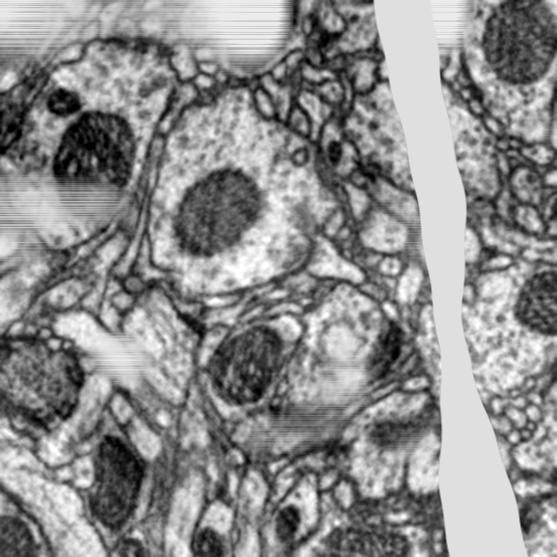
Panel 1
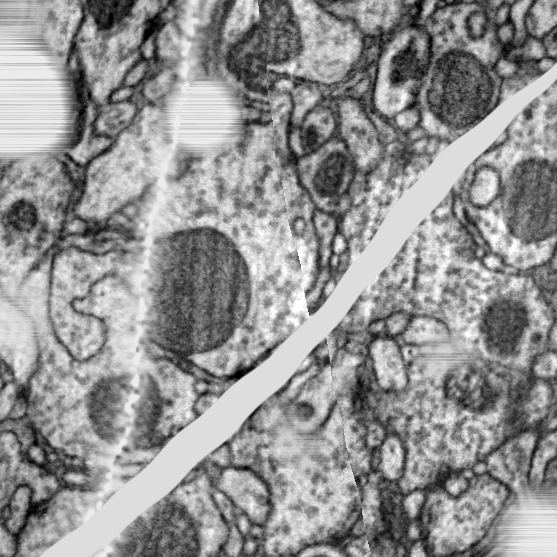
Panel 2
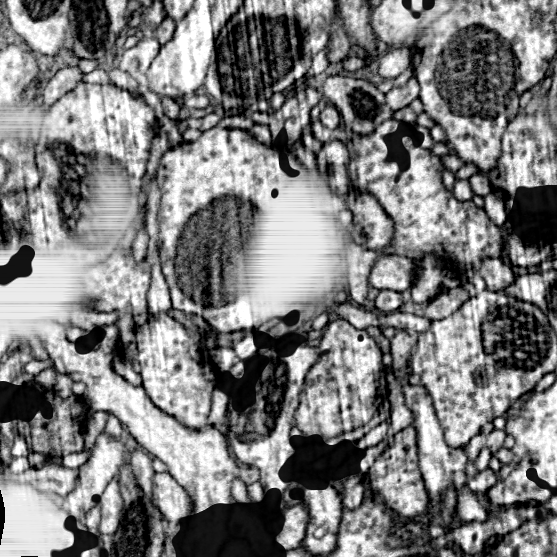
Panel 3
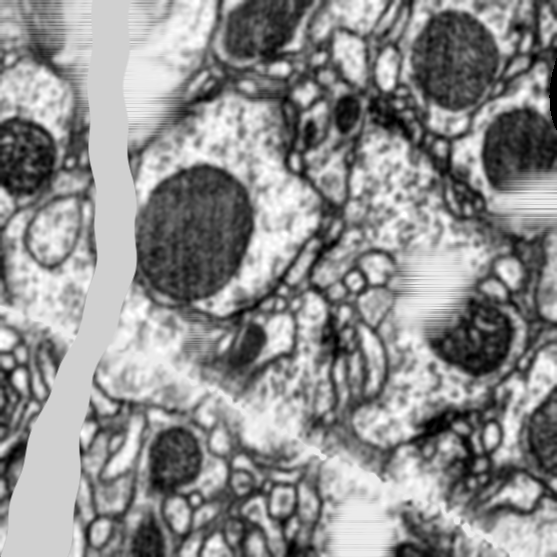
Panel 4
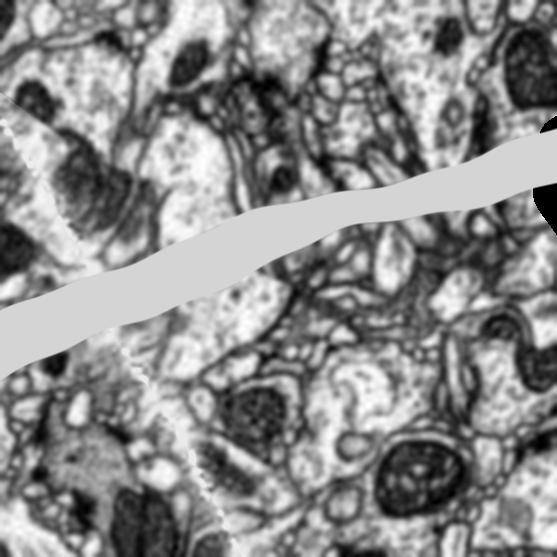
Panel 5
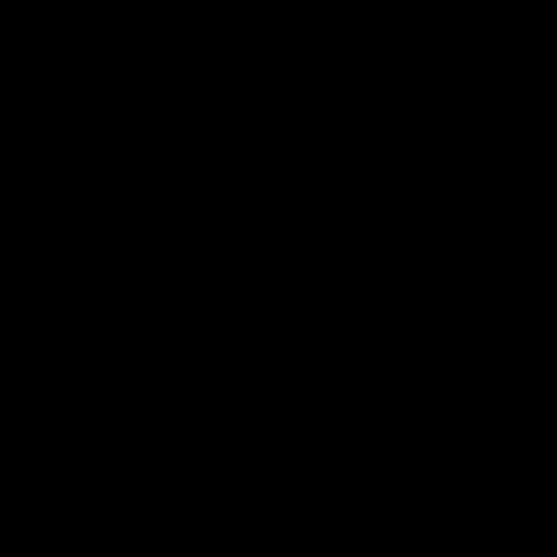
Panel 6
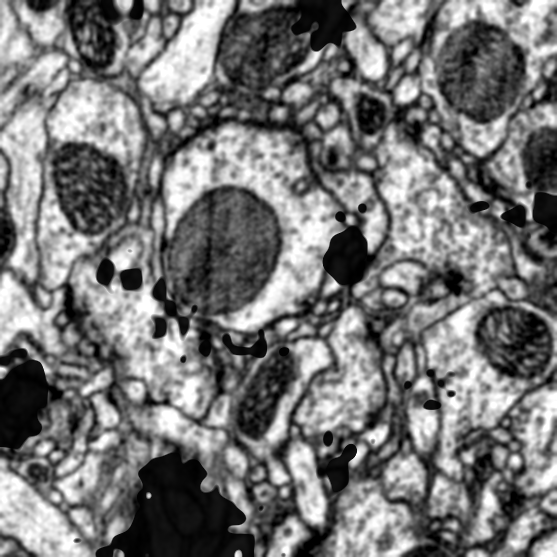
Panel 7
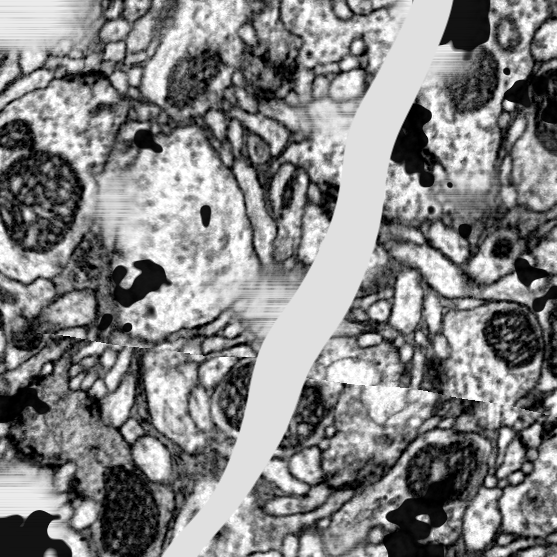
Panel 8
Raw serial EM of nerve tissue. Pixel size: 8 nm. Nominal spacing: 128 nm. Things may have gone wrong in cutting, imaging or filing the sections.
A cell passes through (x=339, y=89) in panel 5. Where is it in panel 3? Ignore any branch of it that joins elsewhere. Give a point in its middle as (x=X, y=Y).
(x=406, y=178)

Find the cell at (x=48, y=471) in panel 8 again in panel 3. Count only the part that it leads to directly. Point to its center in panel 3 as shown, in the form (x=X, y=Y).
(x=107, y=460)

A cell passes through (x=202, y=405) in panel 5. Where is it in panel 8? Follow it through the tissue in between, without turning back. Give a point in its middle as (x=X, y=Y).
(x=199, y=402)

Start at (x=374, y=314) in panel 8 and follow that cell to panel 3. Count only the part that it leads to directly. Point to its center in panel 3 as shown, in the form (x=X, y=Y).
(x=389, y=301)

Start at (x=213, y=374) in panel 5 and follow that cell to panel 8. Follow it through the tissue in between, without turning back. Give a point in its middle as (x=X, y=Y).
(x=211, y=374)

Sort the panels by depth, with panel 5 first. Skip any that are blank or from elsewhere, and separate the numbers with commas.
5, 8, 1, 3, 7, 4, 2

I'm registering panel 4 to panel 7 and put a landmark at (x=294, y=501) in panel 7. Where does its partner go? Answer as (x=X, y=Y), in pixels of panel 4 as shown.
(x=270, y=494)

